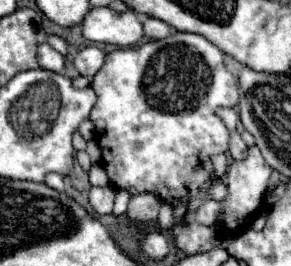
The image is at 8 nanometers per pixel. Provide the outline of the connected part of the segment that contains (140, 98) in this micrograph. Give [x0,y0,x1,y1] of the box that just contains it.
[90,32,238,210]

